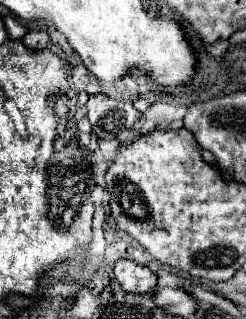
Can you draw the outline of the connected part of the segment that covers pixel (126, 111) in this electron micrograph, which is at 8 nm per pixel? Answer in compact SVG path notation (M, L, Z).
M93 94L87 100L87 118L93 126L93 132L99 138L115 138L119 132L133 128L141 120L141 112L133 106L131 100L117 100L105 94Z

